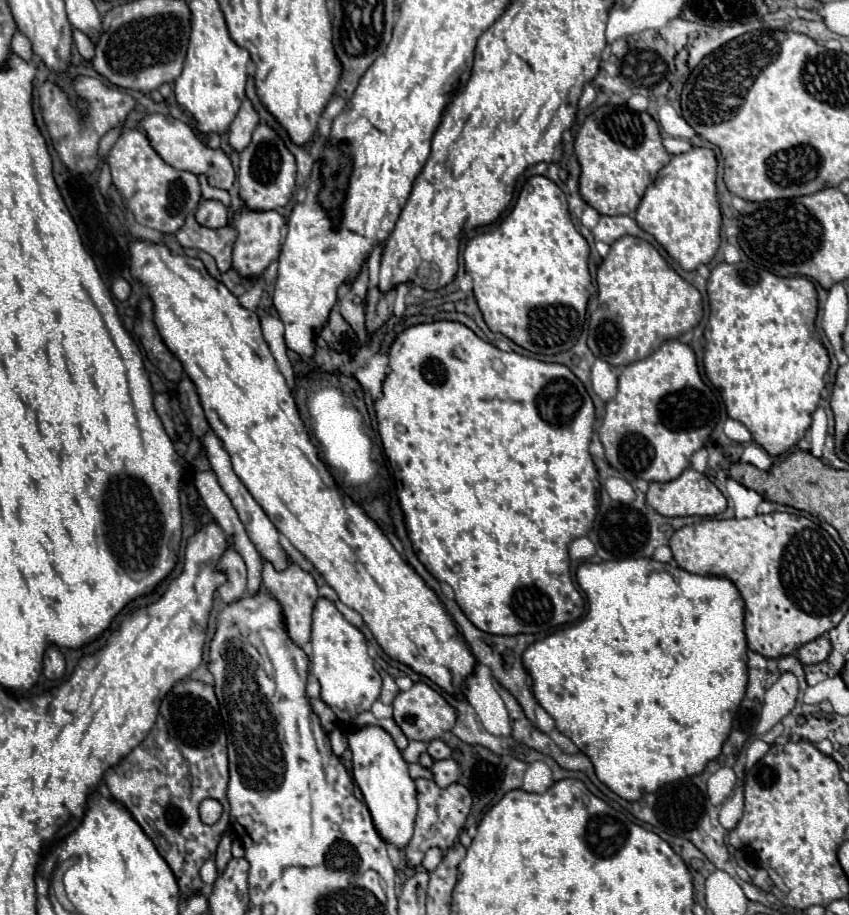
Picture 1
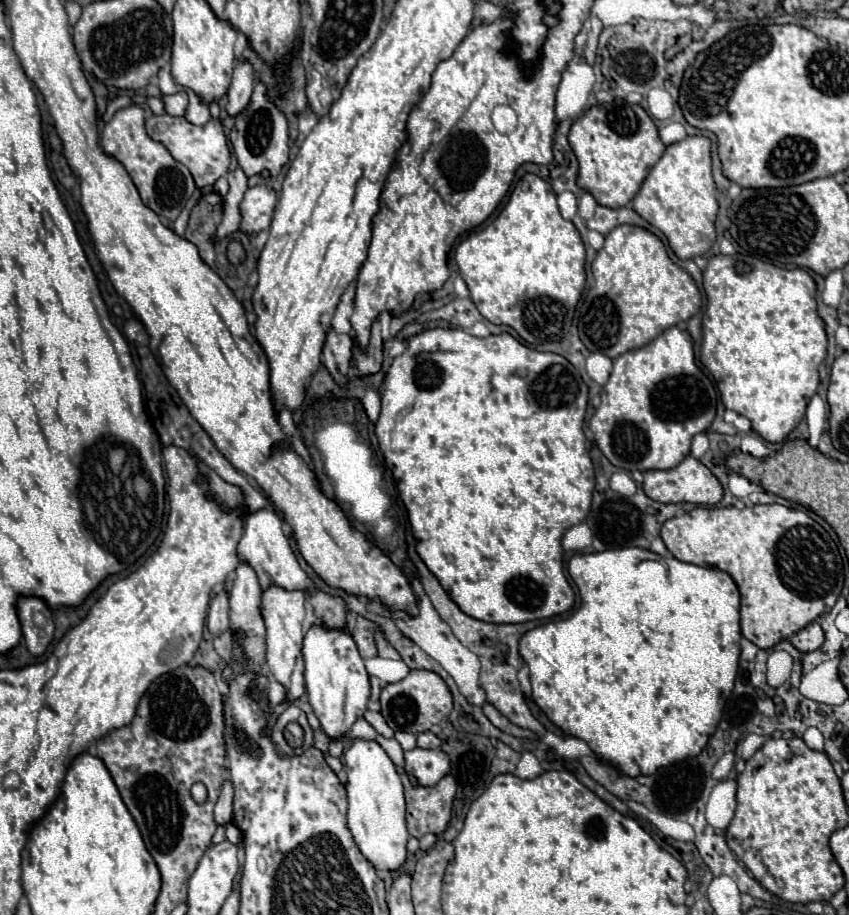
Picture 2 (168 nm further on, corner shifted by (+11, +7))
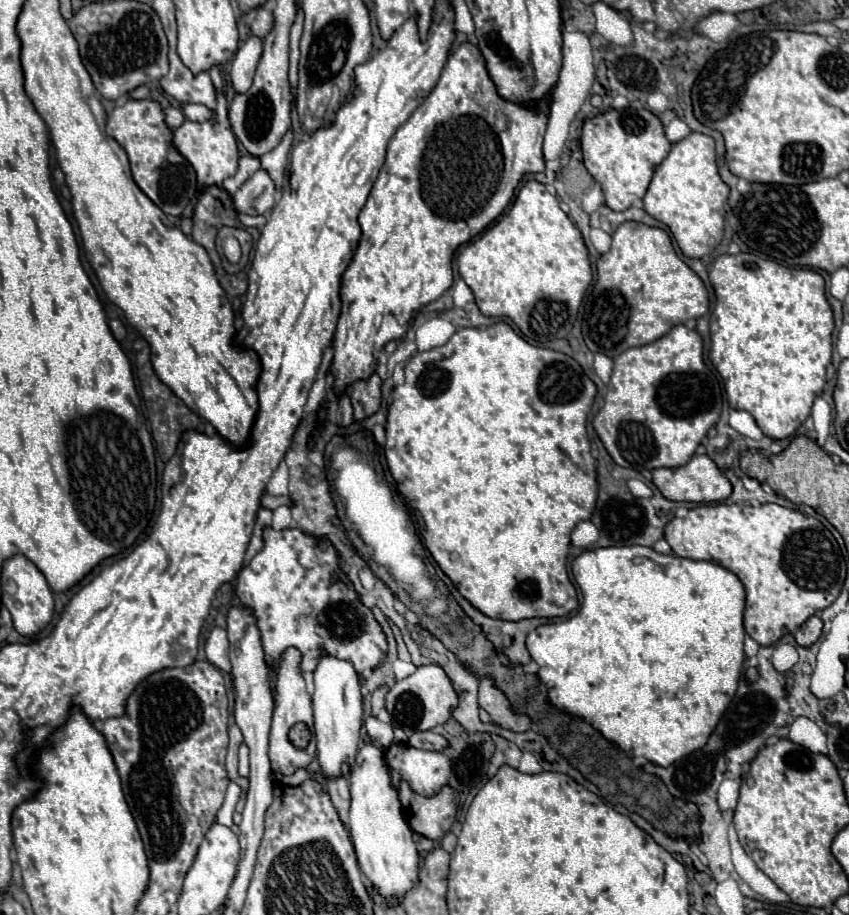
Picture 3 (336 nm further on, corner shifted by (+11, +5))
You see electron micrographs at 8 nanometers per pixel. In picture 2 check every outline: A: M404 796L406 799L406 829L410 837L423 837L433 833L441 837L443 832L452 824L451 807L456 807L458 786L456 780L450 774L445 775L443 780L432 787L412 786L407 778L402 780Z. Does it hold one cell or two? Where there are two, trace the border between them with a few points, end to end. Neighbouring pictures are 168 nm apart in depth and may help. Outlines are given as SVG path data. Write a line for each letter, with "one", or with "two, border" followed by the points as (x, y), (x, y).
A: one

